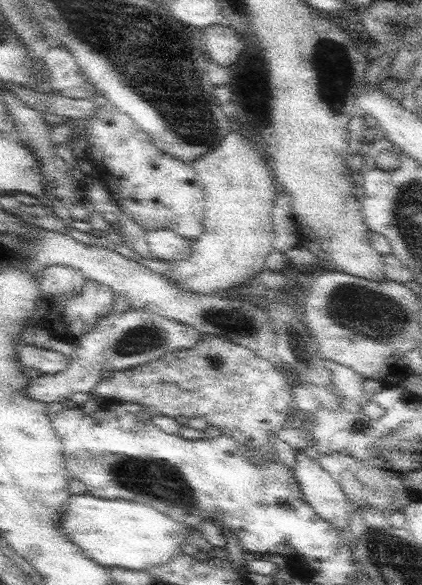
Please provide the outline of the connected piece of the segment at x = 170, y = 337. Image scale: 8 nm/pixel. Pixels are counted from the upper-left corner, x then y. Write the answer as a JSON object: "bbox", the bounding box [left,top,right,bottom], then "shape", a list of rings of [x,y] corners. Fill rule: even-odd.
{"bbox":[27,309,202,403],"shape":[[[130,309],[121,314],[114,311],[101,319],[91,333],[76,343],[68,367],[52,375],[32,374],[27,385],[27,396],[39,402],[69,403],[75,393],[89,393],[99,385],[103,374],[135,368],[151,363],[165,354],[195,348],[202,335],[187,324],[168,317],[151,314],[143,309]]]}

